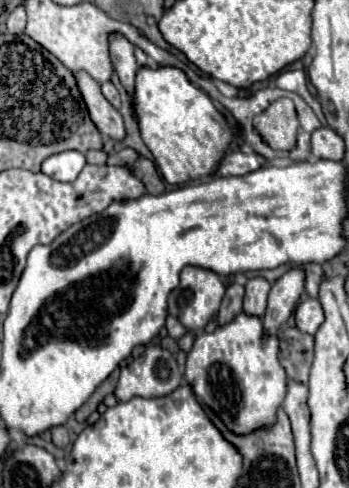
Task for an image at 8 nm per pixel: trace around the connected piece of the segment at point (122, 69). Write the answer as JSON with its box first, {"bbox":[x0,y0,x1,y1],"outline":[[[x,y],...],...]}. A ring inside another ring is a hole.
{"bbox":[111,37,137,117],"outline":[[[113,37],[111,39],[111,59],[115,65],[115,71],[121,79],[121,85],[125,87],[129,95],[129,103],[135,117],[135,105],[133,105],[133,91],[135,91],[135,73],[137,73],[137,61],[133,55],[133,45],[125,37]]]}

